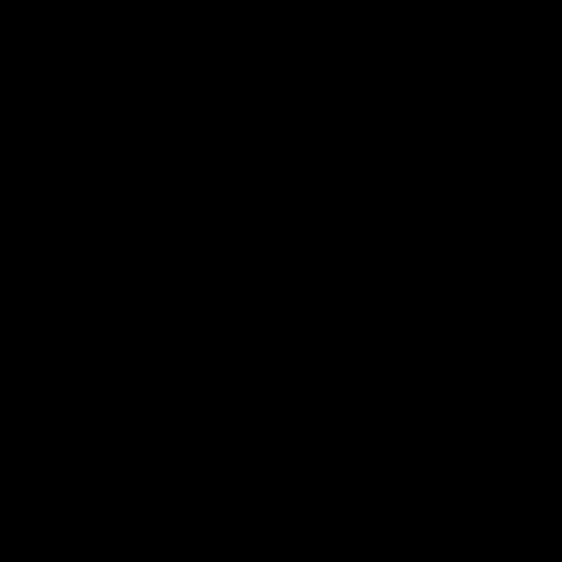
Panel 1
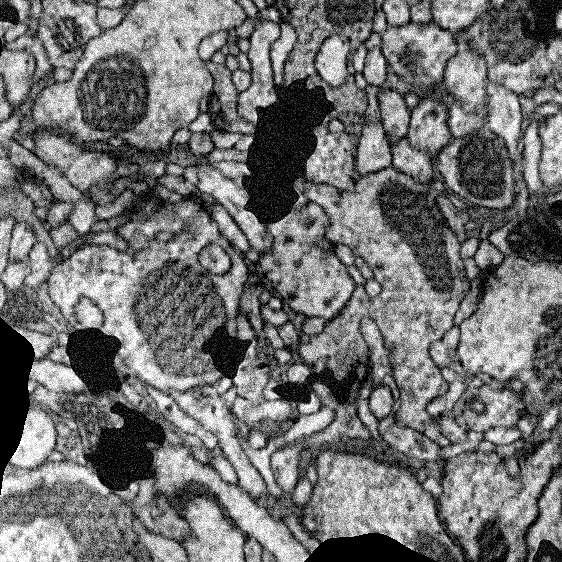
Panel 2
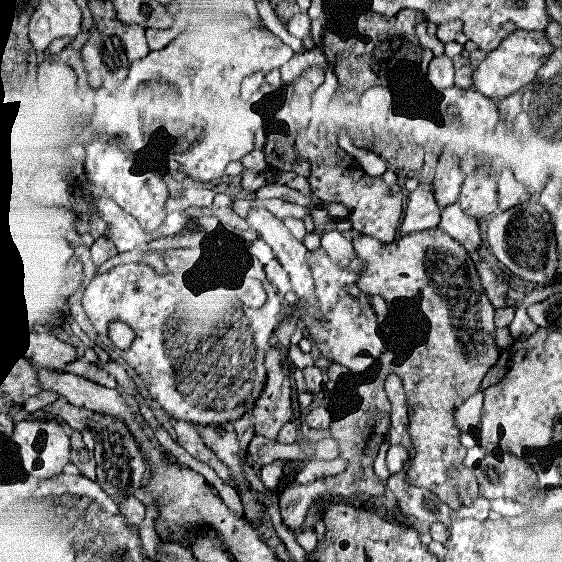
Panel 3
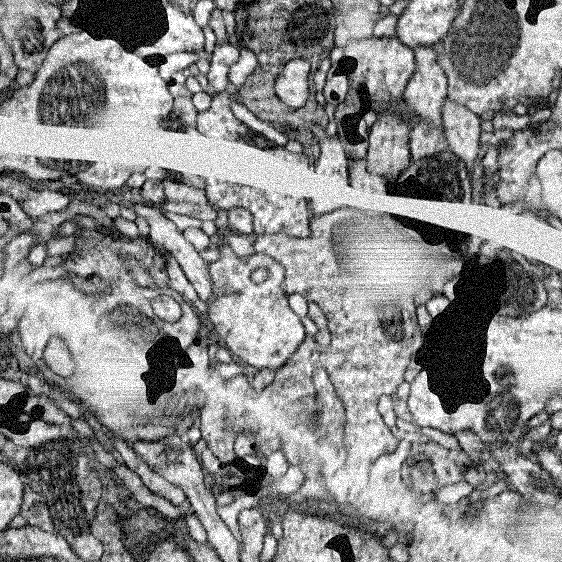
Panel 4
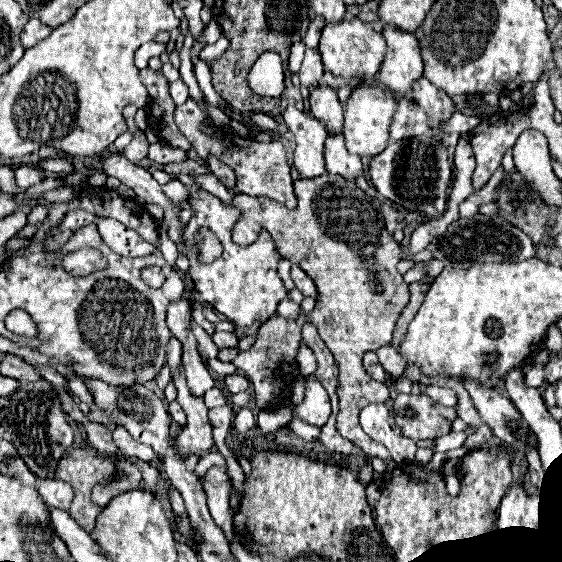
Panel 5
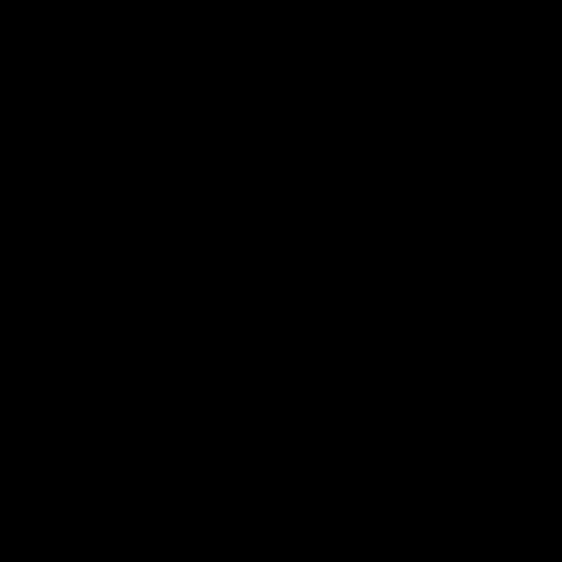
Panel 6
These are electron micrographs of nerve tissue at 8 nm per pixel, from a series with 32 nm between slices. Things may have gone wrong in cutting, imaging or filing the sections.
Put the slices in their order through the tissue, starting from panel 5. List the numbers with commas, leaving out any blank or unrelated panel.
5, 4, 2, 3

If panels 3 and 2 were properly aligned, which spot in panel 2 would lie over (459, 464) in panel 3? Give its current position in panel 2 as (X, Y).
(443, 400)

